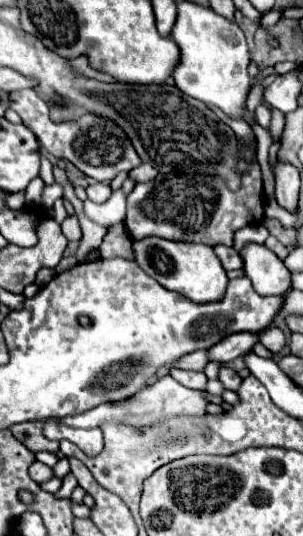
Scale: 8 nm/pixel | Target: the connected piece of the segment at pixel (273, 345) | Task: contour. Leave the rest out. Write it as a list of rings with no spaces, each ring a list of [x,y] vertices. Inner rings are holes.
[[[271,327],[271,329],[263,331],[261,343],[263,343],[271,353],[281,353],[283,347],[287,345],[287,339],[285,339],[285,333],[283,333],[279,327]]]

